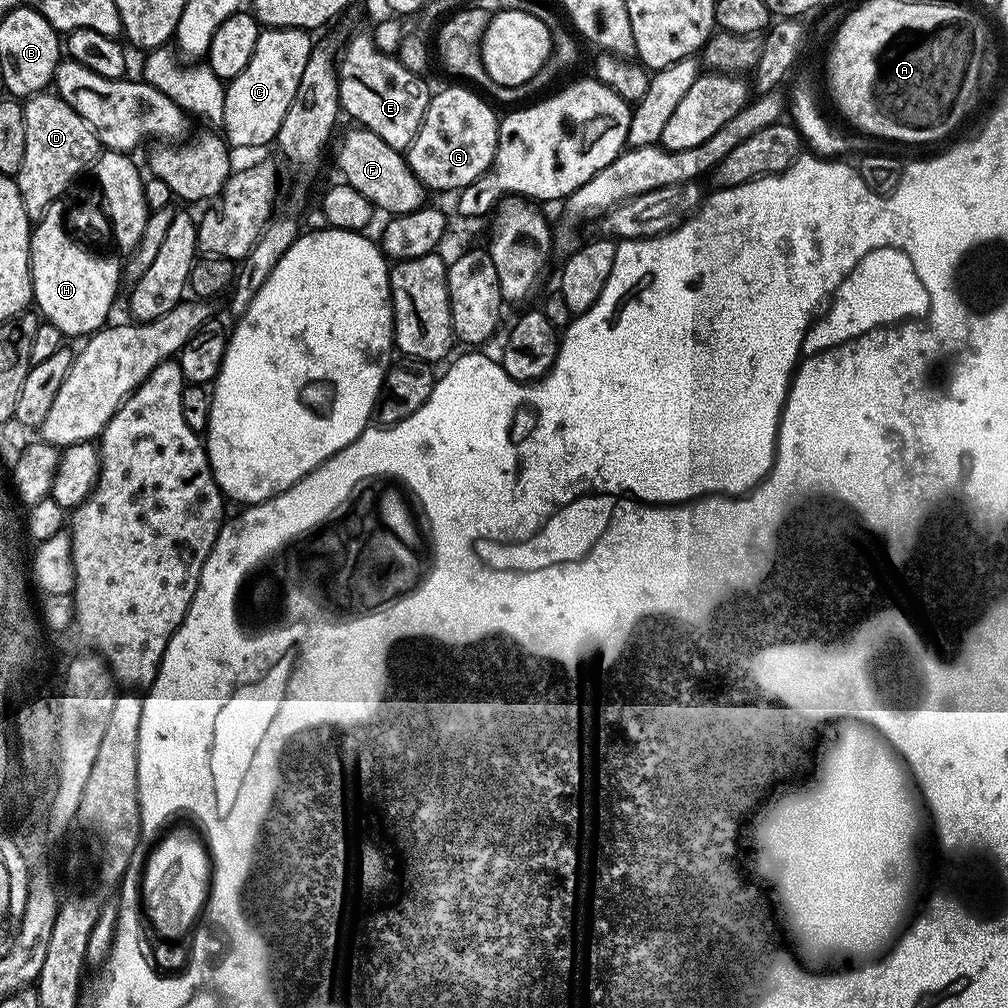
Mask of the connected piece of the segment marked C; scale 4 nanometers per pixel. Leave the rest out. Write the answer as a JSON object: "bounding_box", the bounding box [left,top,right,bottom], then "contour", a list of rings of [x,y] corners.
{"bounding_box":[222,26,314,149],"contour":[[[272,26],[261,31],[246,70],[227,81],[222,136],[233,149],[260,148],[277,139],[282,120],[296,99],[299,79],[314,49],[314,42],[308,36],[311,35],[303,28]]]}

